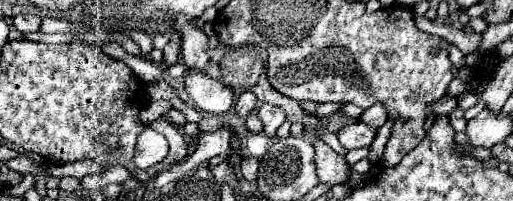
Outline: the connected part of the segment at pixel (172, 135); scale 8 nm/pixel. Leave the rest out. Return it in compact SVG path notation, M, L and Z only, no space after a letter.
M159 118L159 120L155 120L151 124L151 128L157 130L157 132L161 132L167 138L167 142L169 142L169 154L163 160L163 170L167 170L175 162L185 160L185 156L187 156L187 142L185 142L181 130L175 124L167 122L165 118Z

